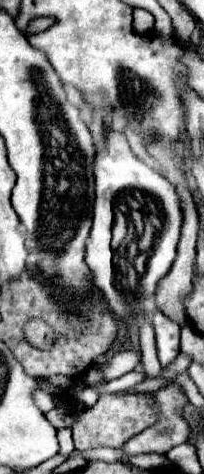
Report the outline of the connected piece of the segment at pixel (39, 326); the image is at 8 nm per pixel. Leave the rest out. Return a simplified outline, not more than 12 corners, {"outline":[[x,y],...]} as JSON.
{"outline":[[43,319],[25,325],[27,343],[51,349],[55,331]]}

